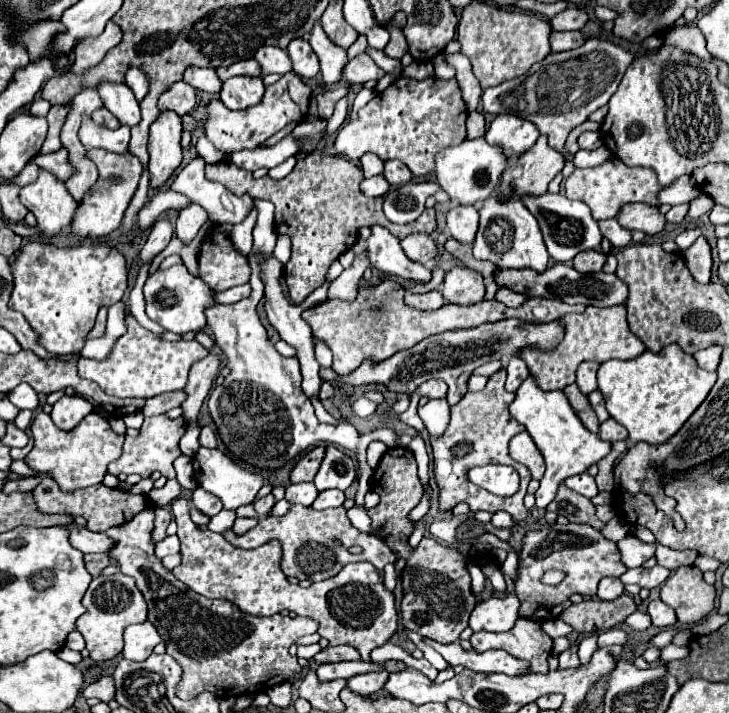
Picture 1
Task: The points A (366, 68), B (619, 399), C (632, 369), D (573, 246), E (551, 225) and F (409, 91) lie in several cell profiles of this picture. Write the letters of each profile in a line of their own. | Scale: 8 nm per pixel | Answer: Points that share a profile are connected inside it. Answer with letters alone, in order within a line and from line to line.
A
B C
D E
F

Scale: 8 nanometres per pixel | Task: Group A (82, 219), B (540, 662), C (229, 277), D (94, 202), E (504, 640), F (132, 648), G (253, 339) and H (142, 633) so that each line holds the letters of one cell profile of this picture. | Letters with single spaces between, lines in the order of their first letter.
A D
B E
C
F H
G

